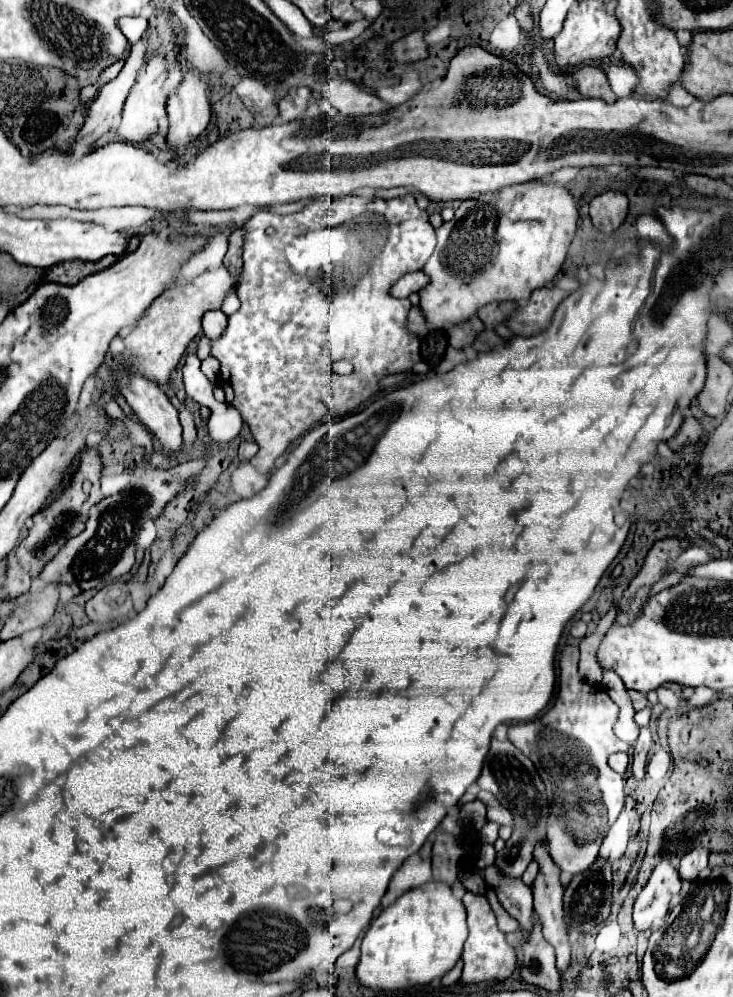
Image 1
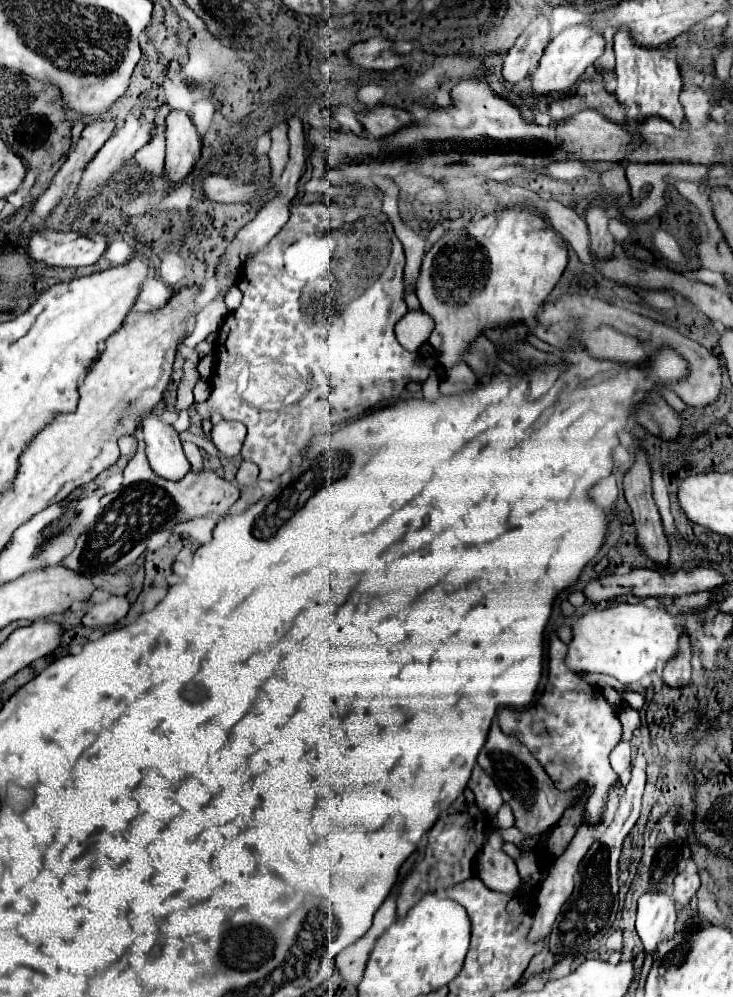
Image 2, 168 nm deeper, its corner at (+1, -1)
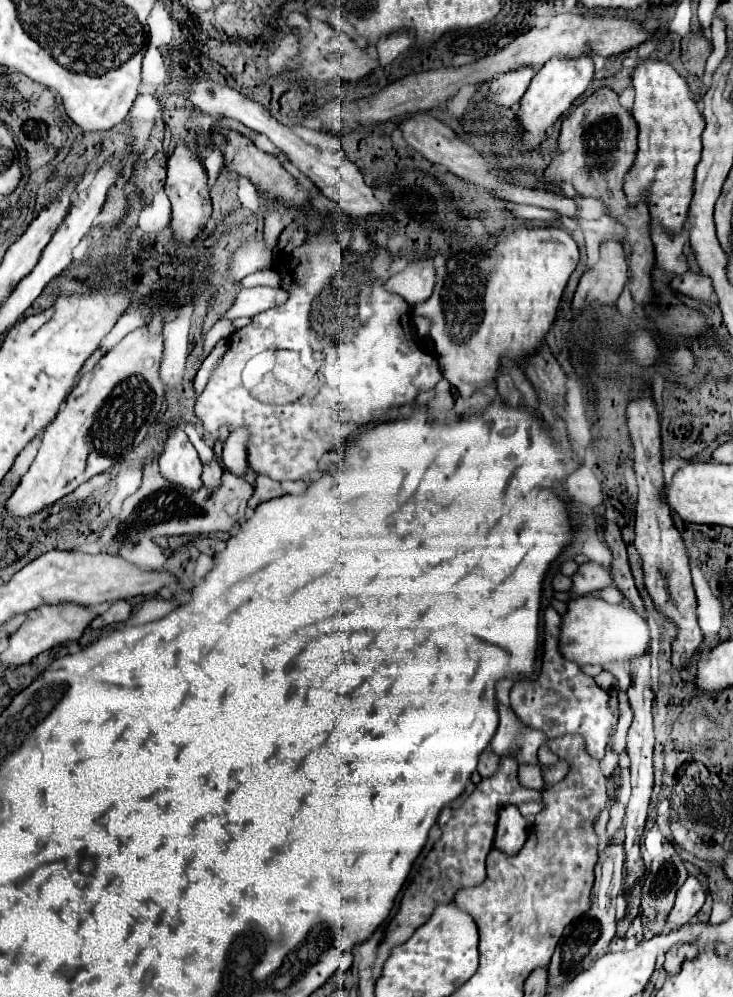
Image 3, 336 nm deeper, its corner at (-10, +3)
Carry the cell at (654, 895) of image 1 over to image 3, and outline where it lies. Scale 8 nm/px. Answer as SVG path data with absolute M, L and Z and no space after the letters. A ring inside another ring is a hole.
M677 944L677 946L673 946L673 948L665 954L665 956L667 956L667 960L665 960L665 970L667 970L667 972L679 972L683 960L693 960L693 958L697 956L697 952L699 952L699 948L697 948L695 944Z

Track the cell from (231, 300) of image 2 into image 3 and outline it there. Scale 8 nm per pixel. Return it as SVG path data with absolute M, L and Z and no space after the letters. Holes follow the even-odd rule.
M265 268L265 270L259 270L251 276L245 276L241 280L241 286L243 288L253 288L253 286L273 286L273 288L279 288L279 274L273 270L273 268Z

